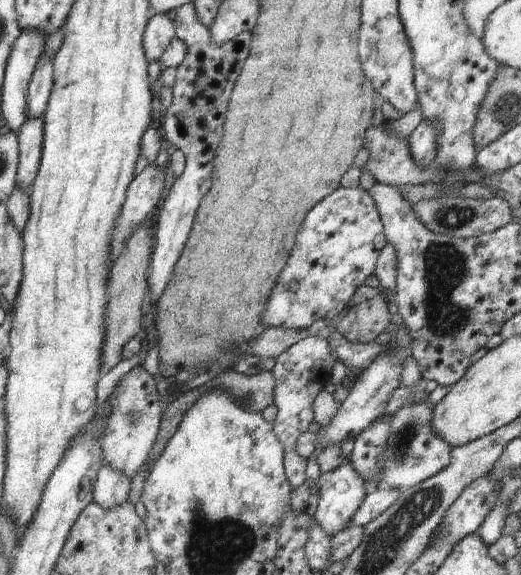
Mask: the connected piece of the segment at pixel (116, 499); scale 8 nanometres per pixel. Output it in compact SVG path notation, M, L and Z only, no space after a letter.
M104 465L98 471L96 483L93 490L93 503L112 509L120 507L122 503L129 501L131 479L126 473L120 473L108 465Z

